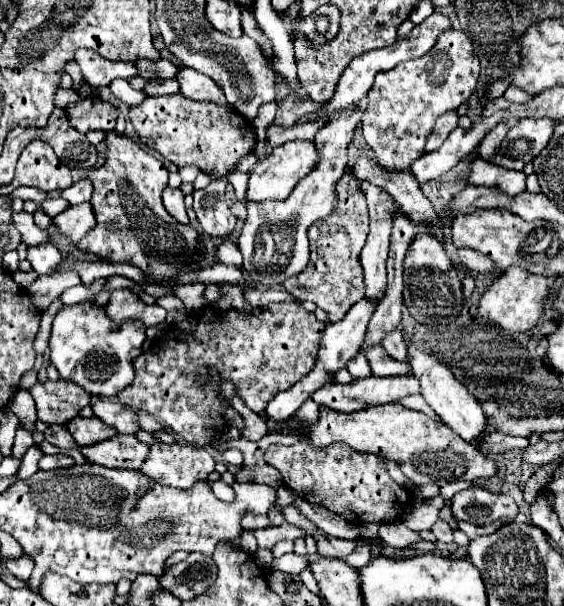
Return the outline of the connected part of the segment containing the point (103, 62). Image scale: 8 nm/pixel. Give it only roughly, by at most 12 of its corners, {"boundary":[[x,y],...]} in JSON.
{"boundary":[[88,49],[76,63],[90,87],[138,75],[134,63],[112,63]]}

